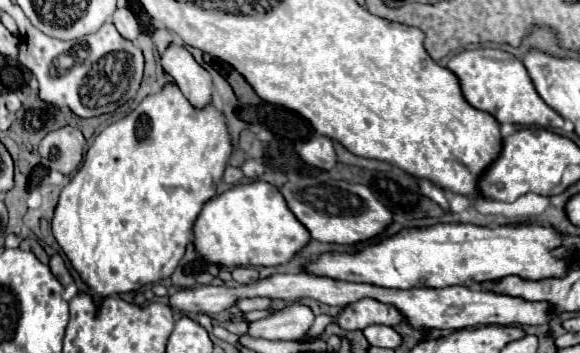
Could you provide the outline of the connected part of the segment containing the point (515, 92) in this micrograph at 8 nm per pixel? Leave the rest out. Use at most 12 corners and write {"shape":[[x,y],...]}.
{"shape":[[496,48],[448,60],[464,98],[500,124],[562,128],[526,66]]}

